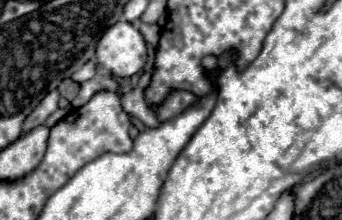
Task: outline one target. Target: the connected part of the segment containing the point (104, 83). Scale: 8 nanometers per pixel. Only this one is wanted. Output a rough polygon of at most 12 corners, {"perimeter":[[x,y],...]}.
{"perimeter":[[104,71],[80,85],[72,107],[88,103],[100,91],[118,91]]}

